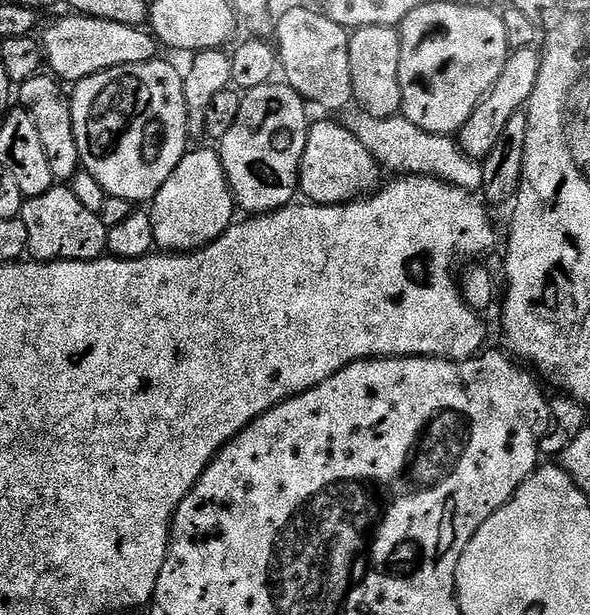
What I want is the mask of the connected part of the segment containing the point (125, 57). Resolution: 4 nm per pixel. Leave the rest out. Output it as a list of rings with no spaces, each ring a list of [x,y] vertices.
[[[69,16],[52,22],[47,27],[46,34],[40,37],[45,64],[48,69],[50,65],[49,72],[63,83],[77,83],[112,67],[148,63],[159,56],[158,39],[145,28],[112,23],[108,19]]]

